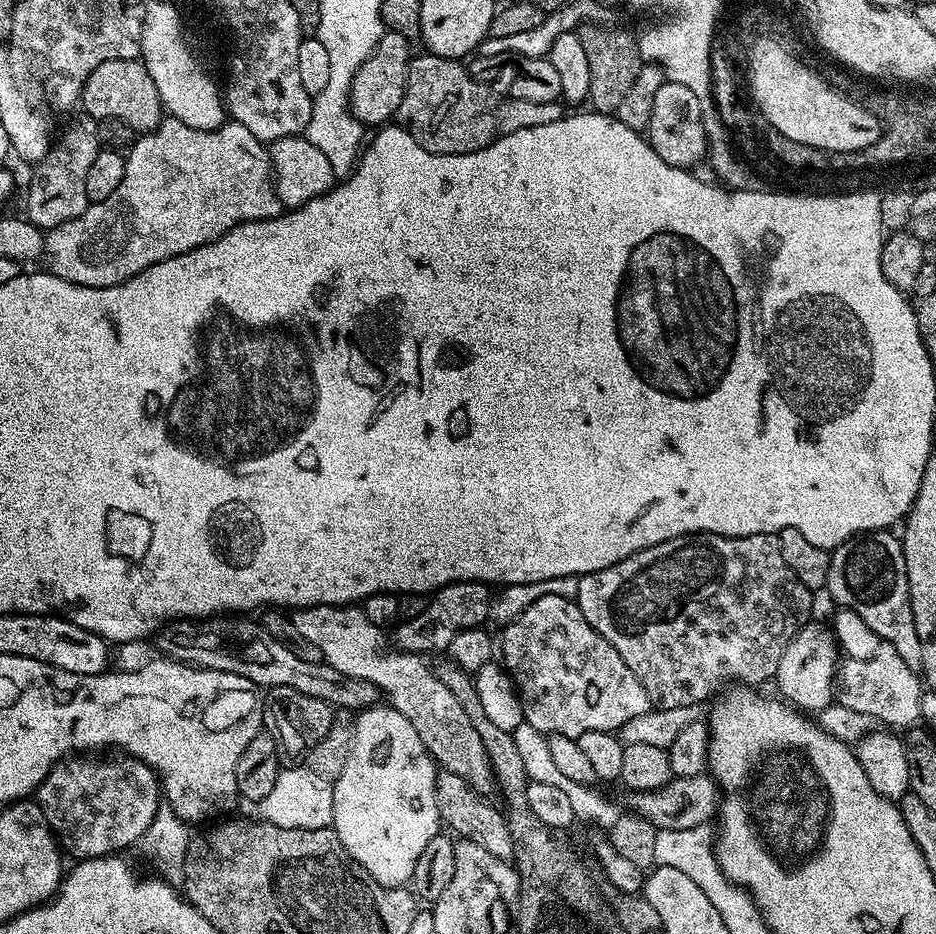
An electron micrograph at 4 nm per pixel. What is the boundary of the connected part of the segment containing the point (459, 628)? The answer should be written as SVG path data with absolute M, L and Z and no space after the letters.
M478 580L448 584L445 588L437 588L429 599L428 608L418 614L418 618L397 623L395 647L401 652L413 654L443 653L454 642L454 634L465 632L471 628L479 628L489 619L492 610L493 593L489 585Z

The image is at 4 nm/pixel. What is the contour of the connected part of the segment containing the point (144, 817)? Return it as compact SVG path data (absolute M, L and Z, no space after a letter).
M127 754L117 760L65 758L48 771L34 793L61 849L77 861L119 853L147 836L162 803L162 787L149 764Z

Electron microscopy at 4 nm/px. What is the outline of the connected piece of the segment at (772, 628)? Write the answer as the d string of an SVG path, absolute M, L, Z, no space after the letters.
M693 532L690 536L670 538L661 544L655 544L649 548L638 550L634 554L624 556L614 566L606 566L597 572L587 572L579 577L578 590L574 597L576 605L582 610L586 622L622 654L622 662L634 670L634 678L642 682L646 694L652 699L657 708L691 708L703 705L707 696L715 697L716 683L723 676L737 676L740 680L749 680L749 685L760 686L763 680L771 681L776 675L776 667L786 650L786 646L800 631L802 625L809 619L808 611L812 608L813 589L802 586L794 574L794 570L786 564L786 558L782 558L782 546L779 535L763 532L762 534L750 534L749 536L719 536L713 532Z

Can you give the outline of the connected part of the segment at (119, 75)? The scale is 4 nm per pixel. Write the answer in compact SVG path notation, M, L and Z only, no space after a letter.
M140 58L102 62L102 66L98 66L98 70L90 74L90 78L86 78L80 104L83 111L96 120L122 118L122 122L126 122L140 134L152 131L160 125L162 119L158 86L154 86L154 78L150 78L144 61Z

